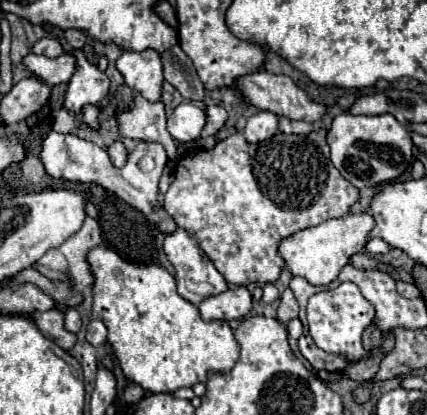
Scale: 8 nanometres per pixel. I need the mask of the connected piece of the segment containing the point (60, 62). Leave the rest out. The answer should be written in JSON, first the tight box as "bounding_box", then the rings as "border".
{"bounding_box":[24,52,76,86],"border":[[[64,52],[58,58],[28,54],[24,58],[24,64],[32,74],[40,76],[50,86],[56,86],[56,84],[62,84],[62,82],[70,82],[72,74],[76,74],[76,58],[72,58],[72,54],[68,54],[68,52]]]}

